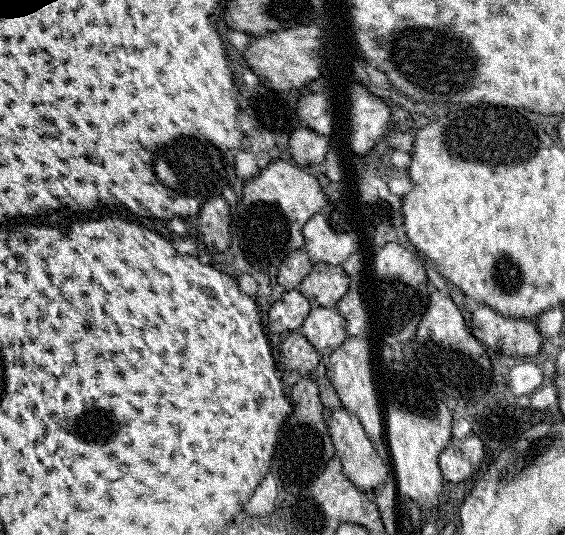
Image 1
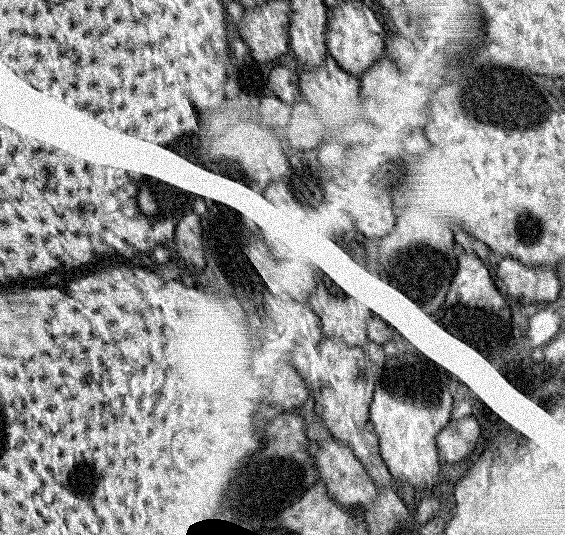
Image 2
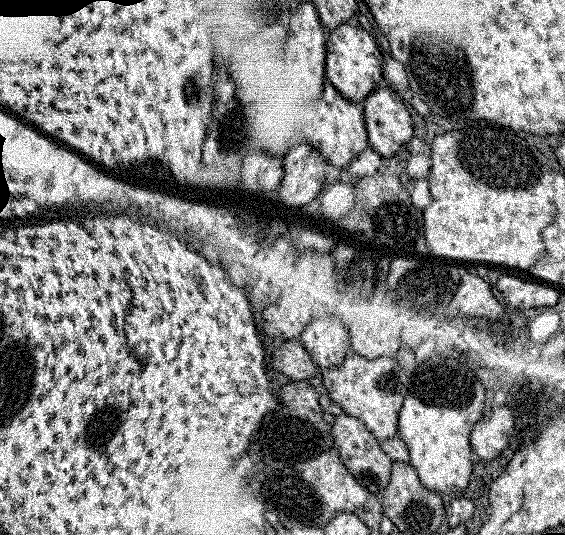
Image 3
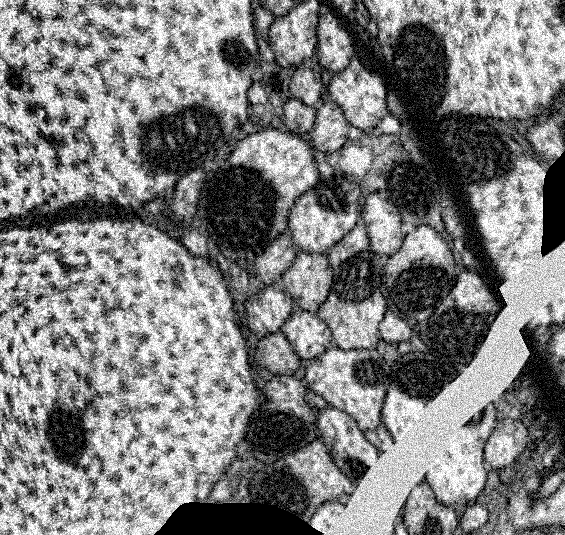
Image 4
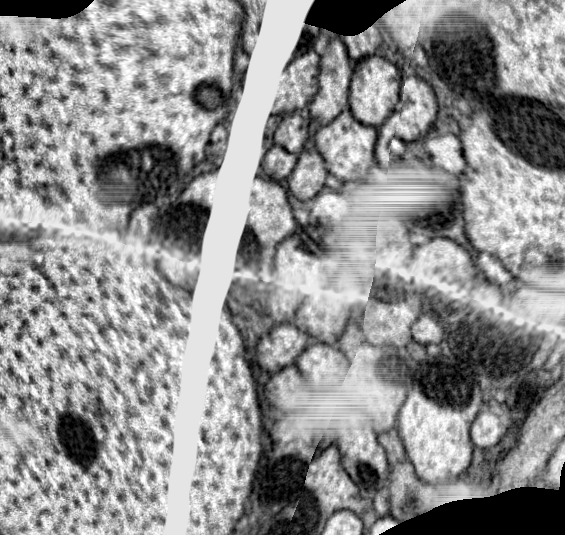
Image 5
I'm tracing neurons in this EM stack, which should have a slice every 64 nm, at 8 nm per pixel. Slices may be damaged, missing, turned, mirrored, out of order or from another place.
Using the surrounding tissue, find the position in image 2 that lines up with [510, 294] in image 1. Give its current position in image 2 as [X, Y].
[531, 242]

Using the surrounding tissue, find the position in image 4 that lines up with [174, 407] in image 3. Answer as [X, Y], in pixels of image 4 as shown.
[145, 413]

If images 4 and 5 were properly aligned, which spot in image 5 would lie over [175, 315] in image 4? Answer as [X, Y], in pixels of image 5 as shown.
[163, 342]

